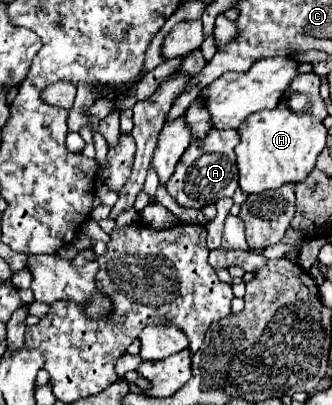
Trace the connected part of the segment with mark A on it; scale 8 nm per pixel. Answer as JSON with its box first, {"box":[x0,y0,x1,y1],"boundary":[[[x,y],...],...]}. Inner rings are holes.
{"box":[168,130,240,208],"boundary":[[[210,130],[202,142],[192,142],[180,158],[176,172],[168,180],[170,196],[186,208],[204,208],[216,204],[220,198],[232,198],[238,190],[238,168],[234,148],[240,144],[238,130]]]}

